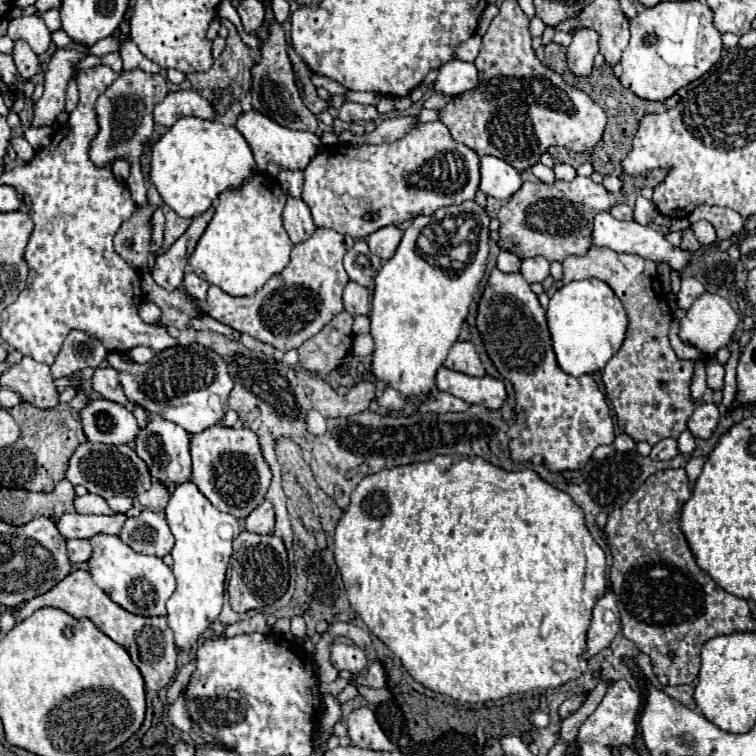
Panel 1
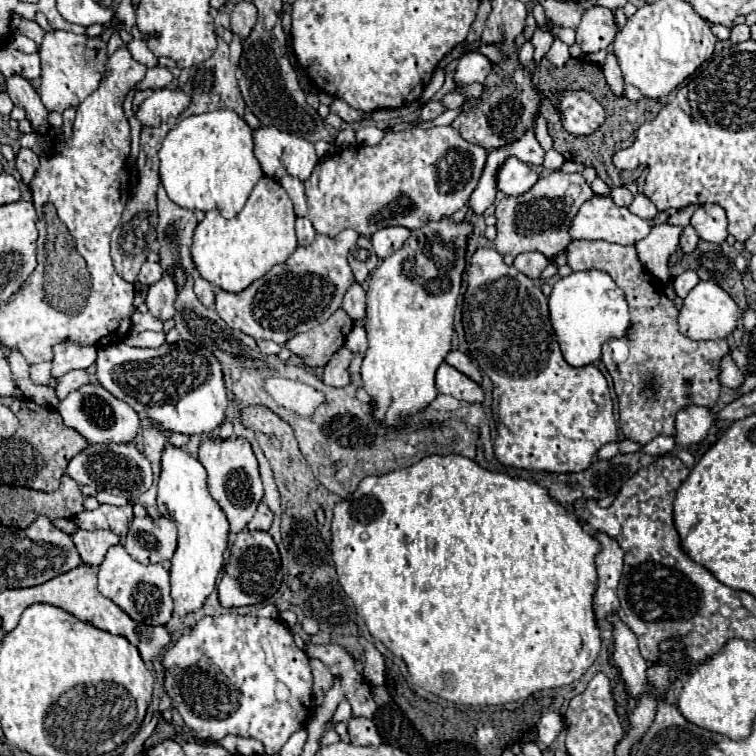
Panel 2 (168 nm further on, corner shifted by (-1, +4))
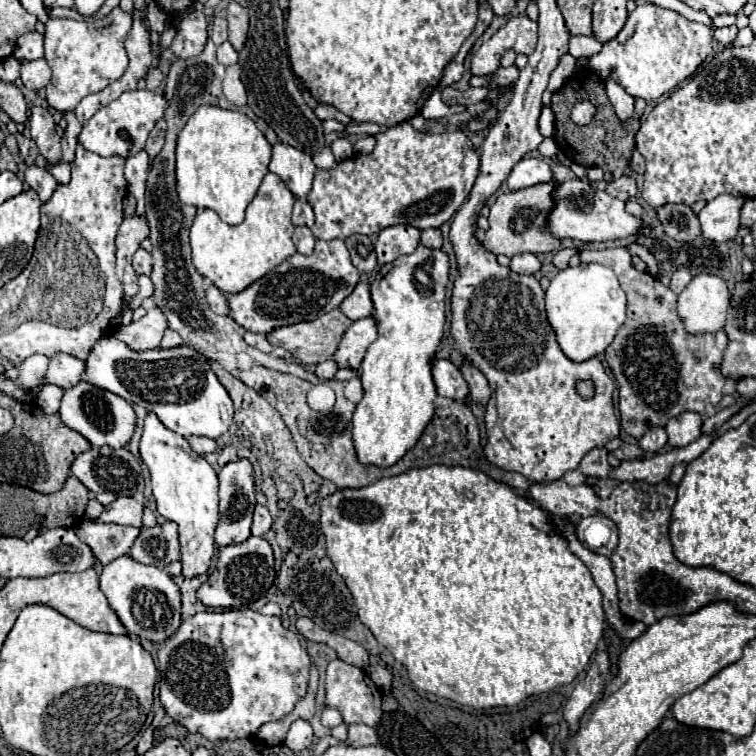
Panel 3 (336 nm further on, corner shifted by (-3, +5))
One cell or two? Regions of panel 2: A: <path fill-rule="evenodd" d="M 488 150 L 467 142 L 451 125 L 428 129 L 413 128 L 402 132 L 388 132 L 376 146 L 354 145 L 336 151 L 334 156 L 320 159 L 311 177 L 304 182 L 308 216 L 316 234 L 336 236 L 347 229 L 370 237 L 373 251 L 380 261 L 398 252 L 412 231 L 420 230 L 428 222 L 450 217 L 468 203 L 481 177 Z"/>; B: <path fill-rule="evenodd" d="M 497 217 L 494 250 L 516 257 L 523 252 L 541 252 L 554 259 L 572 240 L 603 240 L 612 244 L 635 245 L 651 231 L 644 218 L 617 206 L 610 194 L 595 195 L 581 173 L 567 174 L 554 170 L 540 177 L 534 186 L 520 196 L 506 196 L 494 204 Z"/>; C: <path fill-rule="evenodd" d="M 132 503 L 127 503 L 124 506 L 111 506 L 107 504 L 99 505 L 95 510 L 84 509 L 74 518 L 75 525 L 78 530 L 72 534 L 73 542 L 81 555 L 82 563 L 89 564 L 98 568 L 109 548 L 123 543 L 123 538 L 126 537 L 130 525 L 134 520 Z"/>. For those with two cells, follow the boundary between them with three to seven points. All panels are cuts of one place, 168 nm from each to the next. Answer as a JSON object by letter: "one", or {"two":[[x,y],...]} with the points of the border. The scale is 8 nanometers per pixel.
{"A":{"two":[[411,231],[404,226],[389,225],[376,231],[370,237]]},"B":{"two":[[596,195],[590,196],[577,209],[569,221],[567,230],[568,235],[572,239]]},"C":{"two":[[78,529],[111,529],[122,538]]}}

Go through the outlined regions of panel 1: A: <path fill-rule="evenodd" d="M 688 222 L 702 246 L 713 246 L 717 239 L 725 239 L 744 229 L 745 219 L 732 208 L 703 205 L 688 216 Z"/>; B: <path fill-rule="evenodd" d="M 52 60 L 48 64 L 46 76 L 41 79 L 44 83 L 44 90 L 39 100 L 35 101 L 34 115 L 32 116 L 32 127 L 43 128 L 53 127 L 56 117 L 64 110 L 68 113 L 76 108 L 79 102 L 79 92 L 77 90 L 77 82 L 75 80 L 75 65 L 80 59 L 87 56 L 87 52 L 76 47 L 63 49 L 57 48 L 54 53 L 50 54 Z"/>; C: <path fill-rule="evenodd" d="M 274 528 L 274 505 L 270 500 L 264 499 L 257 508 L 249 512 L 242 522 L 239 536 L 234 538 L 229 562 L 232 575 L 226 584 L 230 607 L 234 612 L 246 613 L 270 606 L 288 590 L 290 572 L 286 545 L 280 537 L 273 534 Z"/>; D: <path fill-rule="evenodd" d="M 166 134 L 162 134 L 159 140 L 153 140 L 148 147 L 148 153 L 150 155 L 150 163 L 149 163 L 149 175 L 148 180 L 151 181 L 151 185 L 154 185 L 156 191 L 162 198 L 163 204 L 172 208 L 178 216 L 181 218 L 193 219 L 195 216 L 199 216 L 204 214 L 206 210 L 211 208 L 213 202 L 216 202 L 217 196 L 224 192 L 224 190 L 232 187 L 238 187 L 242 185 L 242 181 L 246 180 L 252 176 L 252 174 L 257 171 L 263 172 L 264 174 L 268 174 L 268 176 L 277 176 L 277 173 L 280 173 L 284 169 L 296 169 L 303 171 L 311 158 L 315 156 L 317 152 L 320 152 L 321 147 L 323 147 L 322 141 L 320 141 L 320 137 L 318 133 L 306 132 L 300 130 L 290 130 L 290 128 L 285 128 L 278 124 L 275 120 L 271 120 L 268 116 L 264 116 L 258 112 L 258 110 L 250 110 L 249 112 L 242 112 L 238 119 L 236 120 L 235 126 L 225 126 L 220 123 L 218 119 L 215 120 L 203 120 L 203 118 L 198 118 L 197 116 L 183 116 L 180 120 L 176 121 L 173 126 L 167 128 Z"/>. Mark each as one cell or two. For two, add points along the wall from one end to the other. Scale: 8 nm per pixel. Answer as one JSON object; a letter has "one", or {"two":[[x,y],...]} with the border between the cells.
{"A":{"two":[[690,224],[699,219],[705,219],[715,230],[717,238]]},"B":{"two":[[74,77],[66,85],[65,109]]},"C":{"two":[[242,528],[244,527],[249,531],[261,534],[272,533]]},"D":{"two":[[235,126],[250,148],[257,170]]}}

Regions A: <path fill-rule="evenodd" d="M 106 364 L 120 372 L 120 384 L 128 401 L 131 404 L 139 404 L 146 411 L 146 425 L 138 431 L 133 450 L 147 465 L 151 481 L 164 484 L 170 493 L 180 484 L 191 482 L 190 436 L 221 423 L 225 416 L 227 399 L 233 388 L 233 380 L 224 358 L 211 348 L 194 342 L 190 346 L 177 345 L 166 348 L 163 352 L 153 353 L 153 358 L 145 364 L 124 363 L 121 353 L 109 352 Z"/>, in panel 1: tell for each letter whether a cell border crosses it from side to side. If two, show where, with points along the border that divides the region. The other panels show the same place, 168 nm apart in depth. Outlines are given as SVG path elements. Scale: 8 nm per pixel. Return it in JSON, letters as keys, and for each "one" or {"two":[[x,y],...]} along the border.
{"A":{"two":[[146,411],[153,411],[170,421],[174,421],[191,434]]}}

